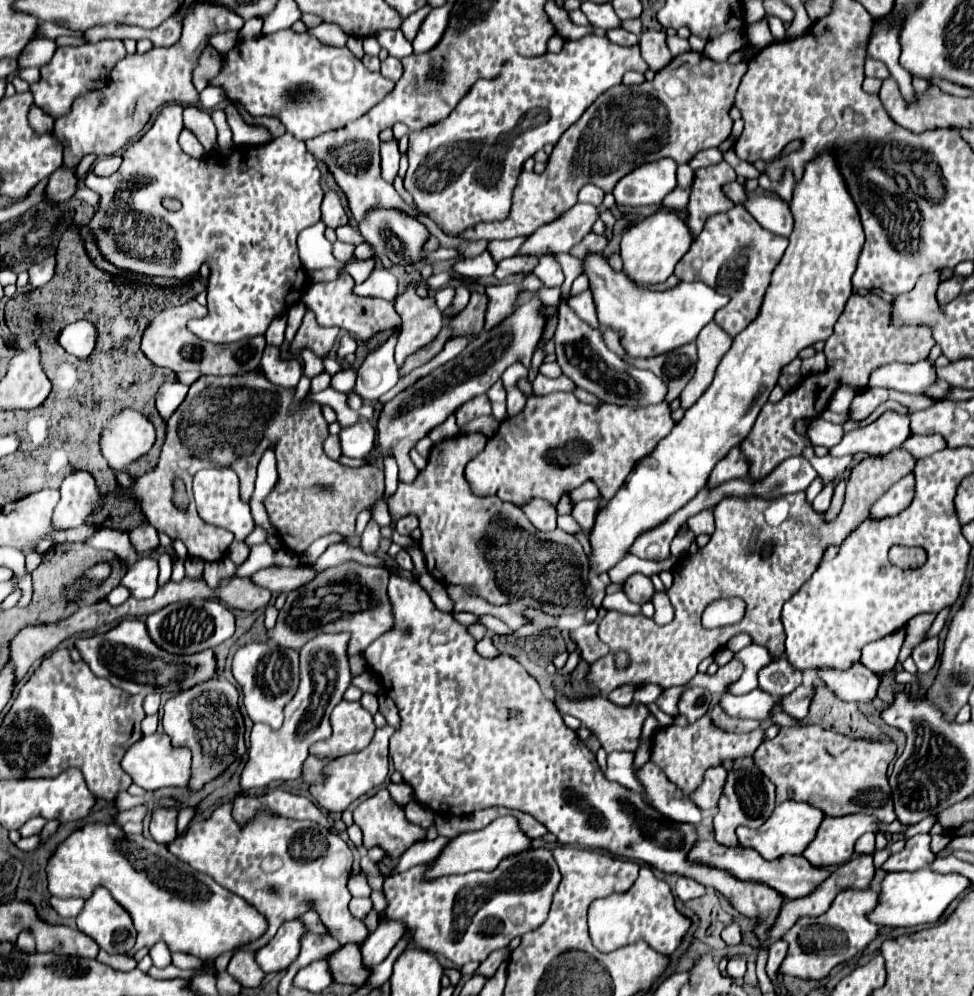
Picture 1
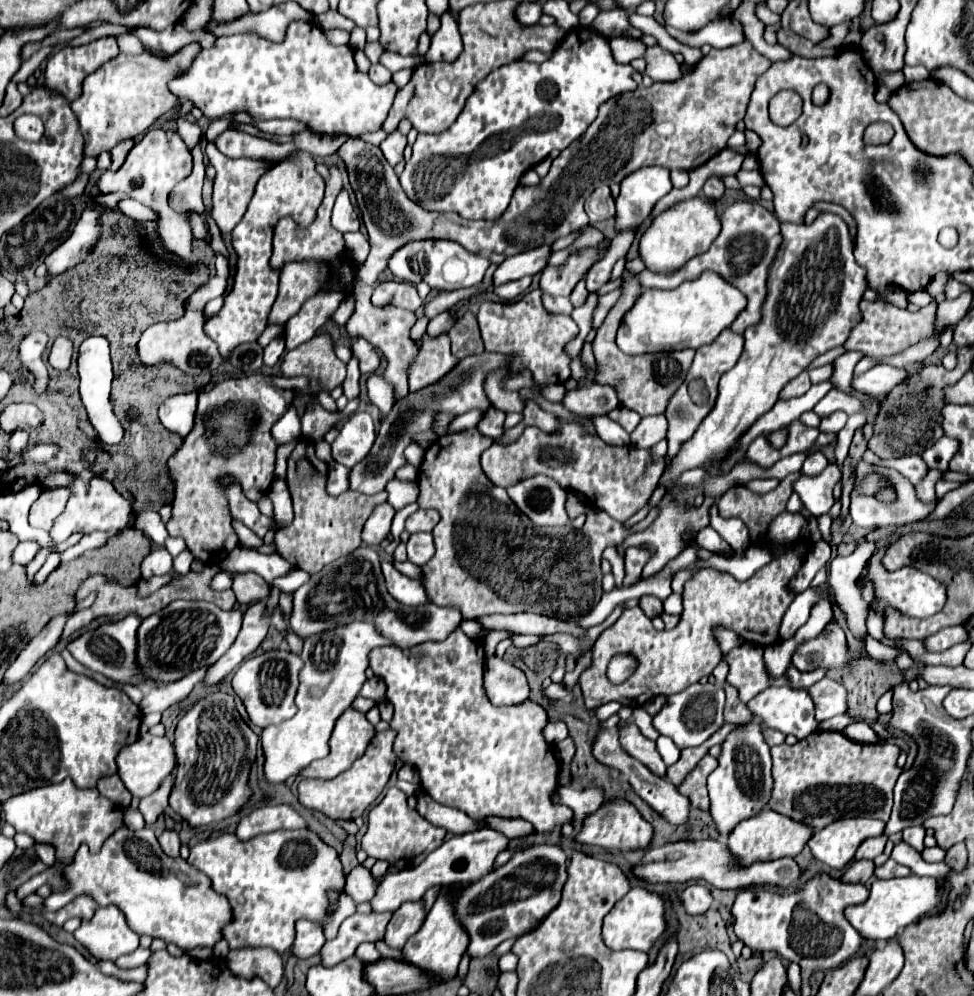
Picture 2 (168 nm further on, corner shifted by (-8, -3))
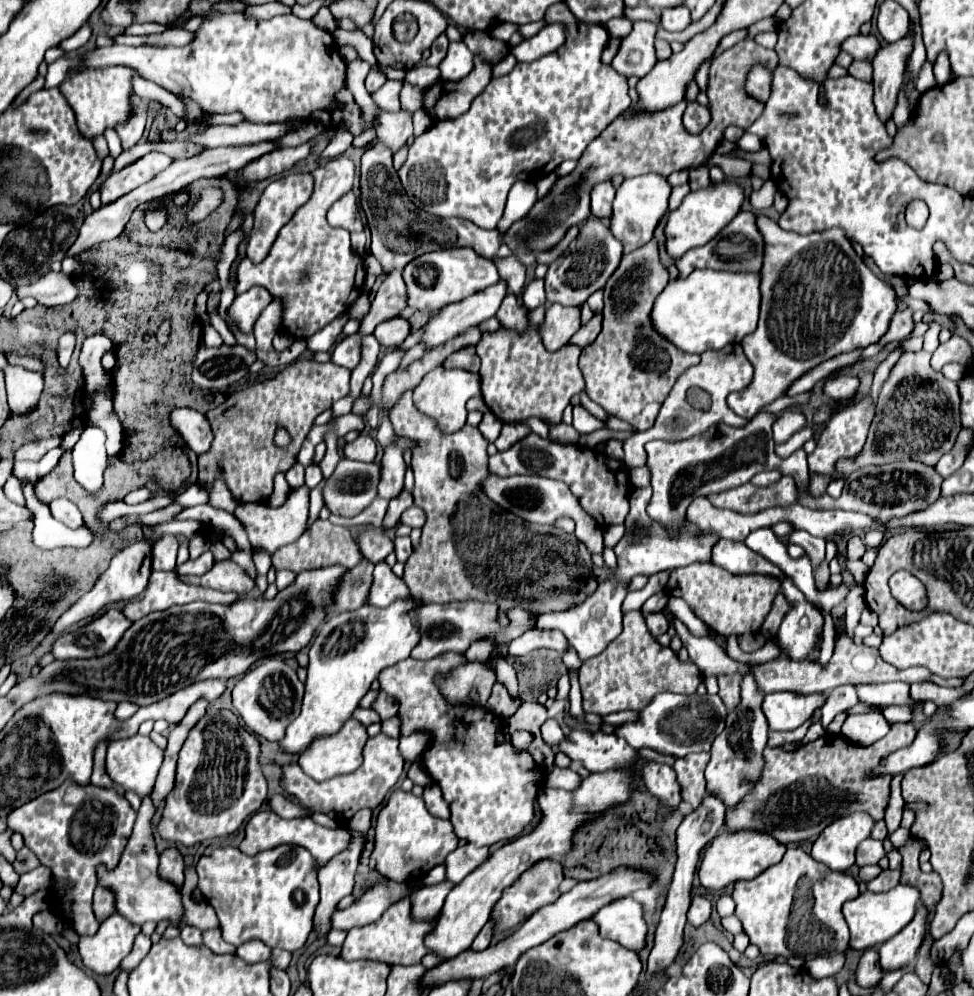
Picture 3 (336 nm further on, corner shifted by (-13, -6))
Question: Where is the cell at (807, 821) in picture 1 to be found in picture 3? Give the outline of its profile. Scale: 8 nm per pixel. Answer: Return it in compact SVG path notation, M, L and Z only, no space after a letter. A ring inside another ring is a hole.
M742 829L742 833L726 833L724 831L704 851L700 867L698 867L698 877L706 889L720 891L734 881L758 877L758 873L762 873L766 867L778 863L784 853L786 853L786 845L778 843L768 833L756 833L754 829Z

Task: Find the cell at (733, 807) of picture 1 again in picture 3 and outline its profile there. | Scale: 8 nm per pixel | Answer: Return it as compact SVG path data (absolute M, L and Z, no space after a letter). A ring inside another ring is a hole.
M746 675L742 681L742 703L728 713L726 717L726 729L714 739L710 749L710 763L706 767L706 783L708 789L714 789L722 801L726 801L728 809L738 805L750 789L754 789L758 777L762 777L762 765L764 765L764 747L768 737L768 723L762 713L762 699L764 695L756 687L752 675Z

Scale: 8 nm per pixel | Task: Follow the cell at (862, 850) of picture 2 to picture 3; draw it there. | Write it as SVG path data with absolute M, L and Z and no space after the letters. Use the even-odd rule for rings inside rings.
M864 839L856 851L856 865L864 867L864 865L876 865L882 857L886 855L882 841L876 839Z

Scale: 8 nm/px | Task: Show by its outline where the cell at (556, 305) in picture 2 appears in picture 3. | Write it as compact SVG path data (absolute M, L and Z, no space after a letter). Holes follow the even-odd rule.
M530 281L526 287L524 287L524 293L522 293L522 301L526 303L528 309L534 309L538 305L546 305L546 297L544 297L544 283L542 281Z

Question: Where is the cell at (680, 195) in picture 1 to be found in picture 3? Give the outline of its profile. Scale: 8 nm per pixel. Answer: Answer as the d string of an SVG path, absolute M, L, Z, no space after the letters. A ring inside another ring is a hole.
M769 179L764 182L759 190L752 191L749 200L752 207L756 210L764 210L773 205L774 197L777 192L777 187L774 181Z

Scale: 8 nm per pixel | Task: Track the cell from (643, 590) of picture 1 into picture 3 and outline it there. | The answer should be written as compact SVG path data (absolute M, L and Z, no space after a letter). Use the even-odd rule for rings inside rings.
M648 613L646 615L646 625L648 625L648 629L650 629L650 633L654 637L668 631L668 621L666 621L666 617L662 613Z

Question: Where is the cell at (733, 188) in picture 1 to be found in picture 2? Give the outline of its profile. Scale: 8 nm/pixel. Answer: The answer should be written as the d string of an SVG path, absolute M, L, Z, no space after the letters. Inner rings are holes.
M711 176L705 184L703 184L703 190L701 194L707 196L707 198L713 198L713 200L719 200L725 192L725 186L723 186L723 180L721 176Z

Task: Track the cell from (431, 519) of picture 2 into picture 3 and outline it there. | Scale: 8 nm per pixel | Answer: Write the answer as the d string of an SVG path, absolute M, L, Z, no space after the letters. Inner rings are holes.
M414 505L414 507L410 507L410 509L402 515L402 521L400 521L400 523L408 525L408 527L418 527L418 529L422 529L424 523L426 523L426 515L422 513L422 509L418 509L418 507Z

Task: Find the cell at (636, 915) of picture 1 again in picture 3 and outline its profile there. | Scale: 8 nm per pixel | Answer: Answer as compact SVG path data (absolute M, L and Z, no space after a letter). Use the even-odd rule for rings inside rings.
M622 897L602 907L592 919L598 923L600 935L604 939L612 939L636 953L640 953L646 947L648 923L638 901Z

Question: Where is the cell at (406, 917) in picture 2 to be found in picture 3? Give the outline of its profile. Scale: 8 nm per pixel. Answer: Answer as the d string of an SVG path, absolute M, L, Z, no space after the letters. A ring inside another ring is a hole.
M444 881L434 887L422 887L418 893L410 895L412 901L412 919L414 921L430 921L438 915L438 909L442 909L442 901L446 899L446 893L452 889L452 883Z

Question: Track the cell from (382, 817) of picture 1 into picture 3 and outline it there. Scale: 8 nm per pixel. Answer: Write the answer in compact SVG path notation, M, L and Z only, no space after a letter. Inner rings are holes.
M396 789L378 813L372 859L376 861L376 869L394 881L422 879L432 867L444 863L446 855L456 847L458 837L450 821L432 817L424 807L422 797L414 797L412 793Z

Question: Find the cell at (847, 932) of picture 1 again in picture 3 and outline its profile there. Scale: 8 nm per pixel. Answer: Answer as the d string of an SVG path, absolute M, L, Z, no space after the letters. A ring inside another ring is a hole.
M788 849L780 863L768 867L752 881L738 881L732 893L736 917L750 943L758 945L762 955L784 959L796 955L810 959L846 951L850 933L842 917L842 905L858 895L858 883L850 875L828 869L802 849Z

